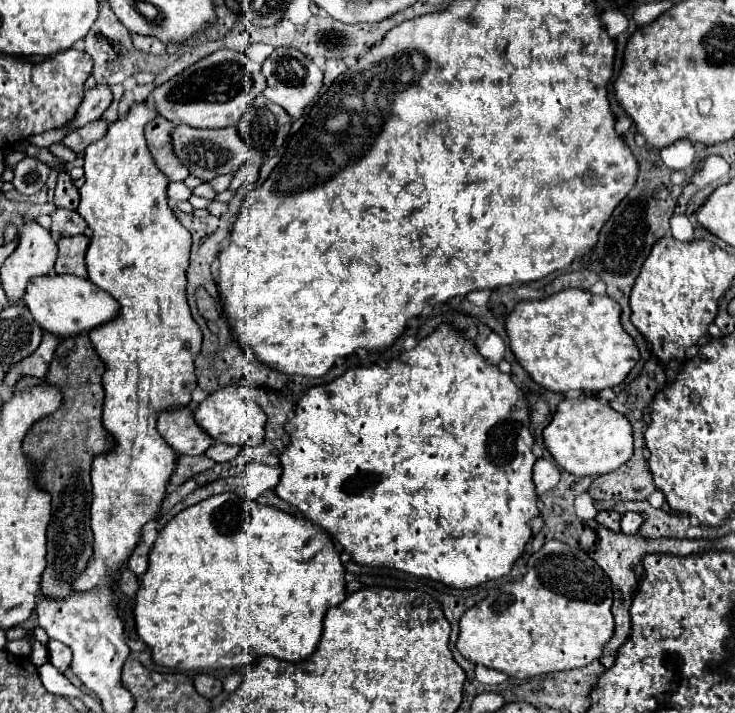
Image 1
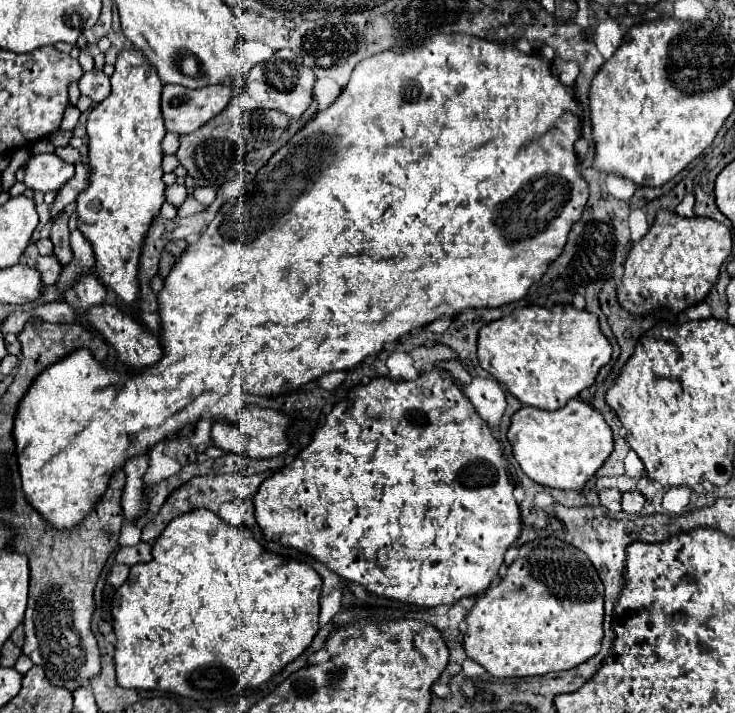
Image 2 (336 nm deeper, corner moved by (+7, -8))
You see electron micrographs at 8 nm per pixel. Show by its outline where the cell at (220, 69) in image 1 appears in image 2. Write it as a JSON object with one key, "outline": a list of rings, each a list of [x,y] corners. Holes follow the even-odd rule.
{"outline":[[[229,81],[223,85],[207,85],[201,89],[187,89],[183,85],[165,85],[163,97],[161,97],[165,129],[177,135],[193,133],[201,125],[205,125],[209,119],[213,119],[215,113],[221,113],[229,101],[231,101],[231,83]]]}

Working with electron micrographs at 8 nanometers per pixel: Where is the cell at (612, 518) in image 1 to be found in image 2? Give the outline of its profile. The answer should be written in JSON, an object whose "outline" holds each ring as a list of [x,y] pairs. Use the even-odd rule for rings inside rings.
{"outline":[[[609,487],[609,489],[603,489],[599,493],[599,499],[601,499],[601,505],[611,509],[611,511],[621,511],[621,491],[617,487]]]}

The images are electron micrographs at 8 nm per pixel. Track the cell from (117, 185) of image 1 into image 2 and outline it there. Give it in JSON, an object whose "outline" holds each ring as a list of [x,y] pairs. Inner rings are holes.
{"outline":[[[123,49],[117,55],[111,87],[111,95],[89,111],[91,183],[77,197],[77,213],[79,231],[91,241],[95,251],[95,273],[103,285],[117,293],[117,305],[127,313],[135,313],[131,303],[135,303],[139,293],[137,265],[143,237],[165,203],[165,185],[161,181],[161,139],[165,137],[161,117],[163,83],[139,49]]]}

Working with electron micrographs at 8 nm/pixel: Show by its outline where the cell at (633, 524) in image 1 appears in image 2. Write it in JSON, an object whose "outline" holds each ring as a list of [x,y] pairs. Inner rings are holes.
{"outline":[[[625,491],[623,493],[623,503],[621,503],[623,511],[627,511],[627,513],[639,513],[641,507],[643,507],[643,503],[645,503],[645,497],[639,491]]]}

